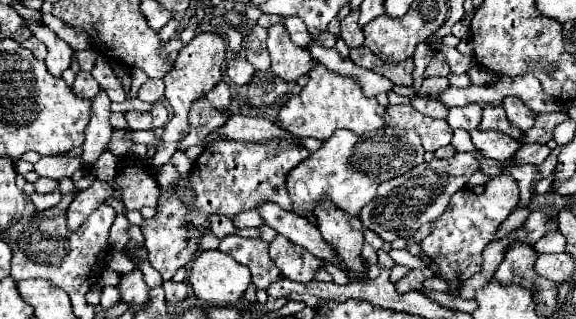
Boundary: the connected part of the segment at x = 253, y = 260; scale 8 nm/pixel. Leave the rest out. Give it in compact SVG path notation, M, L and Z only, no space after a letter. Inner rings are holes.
M231 234L221 240L219 250L247 266L253 274L253 284L257 288L267 288L277 280L277 266L269 258L269 244L265 240L241 238Z

